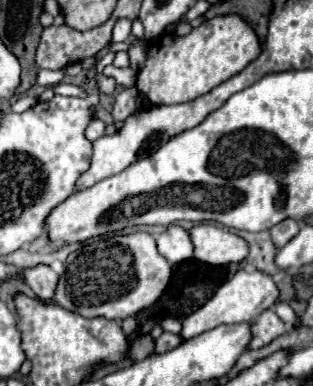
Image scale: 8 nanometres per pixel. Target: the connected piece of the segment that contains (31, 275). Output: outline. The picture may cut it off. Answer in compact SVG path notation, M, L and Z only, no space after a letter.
M34 265L28 269L20 271L20 279L36 293L38 299L52 301L54 299L54 289L58 283L58 275L52 271L50 265Z

